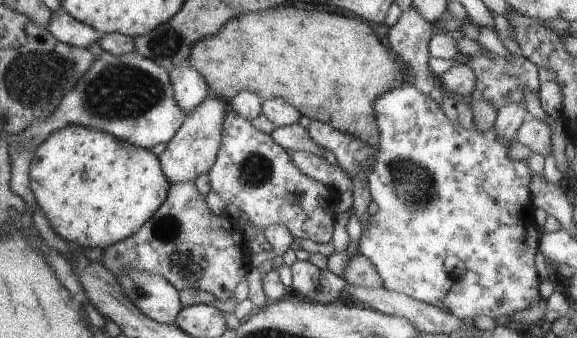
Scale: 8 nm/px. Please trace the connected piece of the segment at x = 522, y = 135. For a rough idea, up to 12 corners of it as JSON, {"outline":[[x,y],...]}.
{"outline":[[528,116],[516,139],[531,153],[552,154],[552,129]]}

